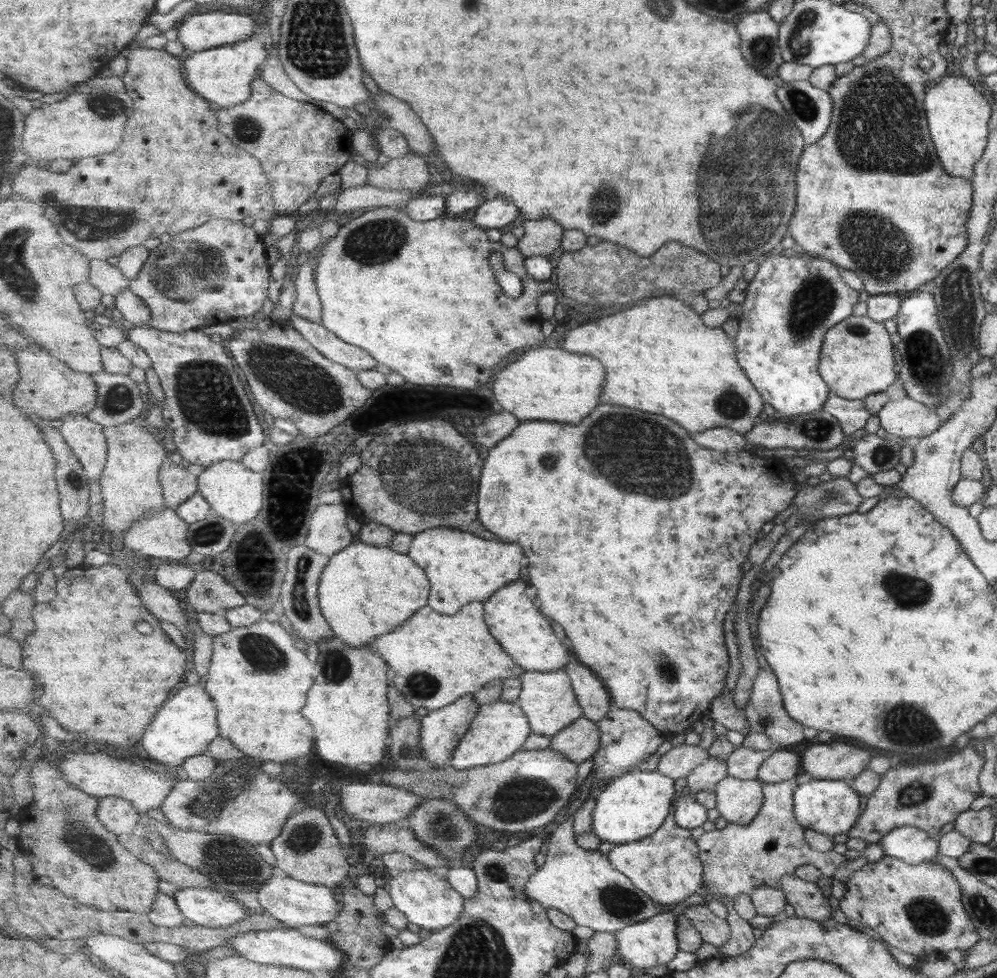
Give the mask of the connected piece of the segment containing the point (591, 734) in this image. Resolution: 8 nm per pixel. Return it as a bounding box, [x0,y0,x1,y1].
[551,716,602,764]

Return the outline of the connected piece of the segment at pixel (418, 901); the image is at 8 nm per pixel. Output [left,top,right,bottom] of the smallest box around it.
[387,869,466,934]

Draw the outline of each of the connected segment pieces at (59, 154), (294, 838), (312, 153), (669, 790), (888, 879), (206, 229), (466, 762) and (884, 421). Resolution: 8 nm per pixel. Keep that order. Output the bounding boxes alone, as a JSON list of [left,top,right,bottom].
[[23,93,127,165],[271,808,355,889],[216,77,355,216],[593,771,675,844],[838,854,980,961],[130,220,271,333],[449,700,532,770],[878,396,941,442]]

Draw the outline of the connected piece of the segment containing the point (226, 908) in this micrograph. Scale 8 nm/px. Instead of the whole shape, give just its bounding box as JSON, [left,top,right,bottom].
[173,887,250,928]

